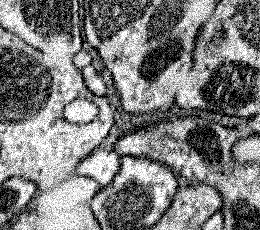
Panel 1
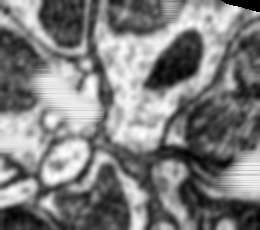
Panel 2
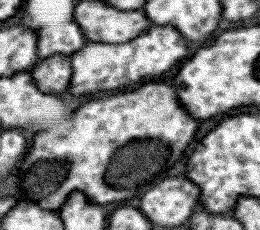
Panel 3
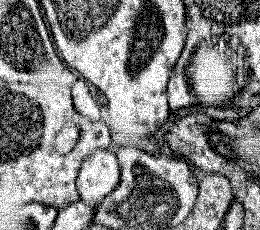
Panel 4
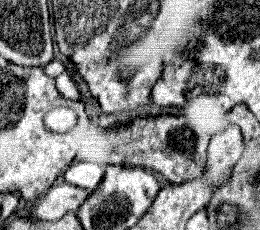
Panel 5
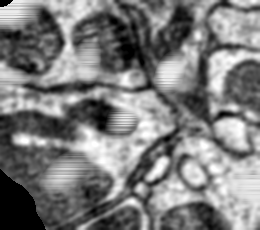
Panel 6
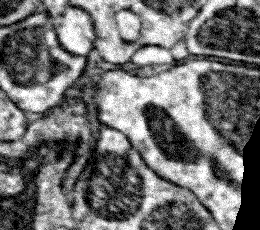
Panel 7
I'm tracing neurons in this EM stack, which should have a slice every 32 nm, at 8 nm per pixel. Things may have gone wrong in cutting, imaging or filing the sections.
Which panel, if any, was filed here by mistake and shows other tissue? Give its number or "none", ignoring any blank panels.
3

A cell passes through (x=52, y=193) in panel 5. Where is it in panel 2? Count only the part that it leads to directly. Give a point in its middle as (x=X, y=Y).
(x=27, y=188)

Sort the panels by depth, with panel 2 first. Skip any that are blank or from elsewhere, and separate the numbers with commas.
2, 4, 7, 6, 1, 5

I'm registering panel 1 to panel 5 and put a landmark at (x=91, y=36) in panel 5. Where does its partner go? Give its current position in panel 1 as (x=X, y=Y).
(x=119, y=29)

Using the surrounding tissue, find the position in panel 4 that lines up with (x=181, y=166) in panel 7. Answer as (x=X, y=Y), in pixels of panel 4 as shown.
(x=164, y=18)

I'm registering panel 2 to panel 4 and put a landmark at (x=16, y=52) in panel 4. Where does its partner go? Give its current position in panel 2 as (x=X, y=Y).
(x=54, y=16)

